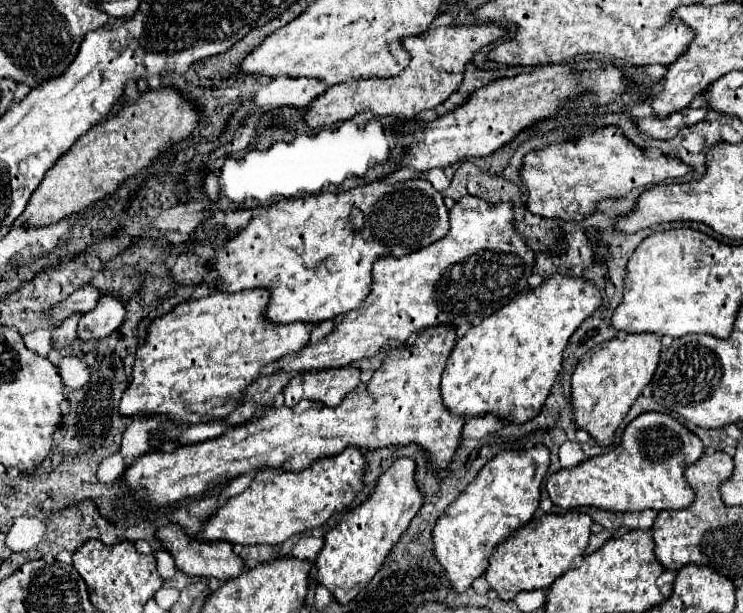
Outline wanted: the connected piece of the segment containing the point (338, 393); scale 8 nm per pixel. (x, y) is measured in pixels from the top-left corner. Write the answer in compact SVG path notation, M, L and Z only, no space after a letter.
M354 366L300 372L284 388L284 404L296 406L300 400L306 398L322 402L326 406L336 406L358 384L360 384L360 370Z

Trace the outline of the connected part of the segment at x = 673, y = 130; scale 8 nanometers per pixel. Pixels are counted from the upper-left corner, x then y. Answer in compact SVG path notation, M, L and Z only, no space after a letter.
M688 106L684 110L678 110L670 116L666 116L664 120L658 118L658 116L650 116L650 118L632 118L632 122L638 128L638 132L642 132L650 138L670 140L678 134L678 130L698 124L706 116L706 112L708 112L706 106L700 106L700 108Z

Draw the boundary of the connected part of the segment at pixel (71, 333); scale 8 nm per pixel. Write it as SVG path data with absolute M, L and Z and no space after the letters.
M74 314L72 318L66 318L66 322L62 322L58 328L54 328L52 332L52 346L58 346L58 348L64 348L64 346L70 346L78 336L76 336L76 324L81 318L81 314Z

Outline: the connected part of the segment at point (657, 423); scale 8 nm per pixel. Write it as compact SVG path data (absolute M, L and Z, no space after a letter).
M644 412L628 424L618 446L576 468L548 476L546 490L550 500L560 508L594 506L610 512L688 508L694 500L694 490L684 480L684 470L694 464L702 452L702 440L676 418L660 412Z

